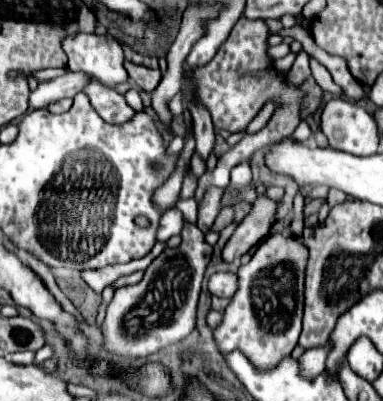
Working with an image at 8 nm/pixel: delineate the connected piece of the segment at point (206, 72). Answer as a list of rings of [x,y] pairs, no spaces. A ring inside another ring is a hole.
[[[242,16],[236,22],[230,36],[226,38],[226,42],[218,48],[216,56],[206,66],[198,68],[192,74],[196,78],[196,90],[198,90],[200,102],[210,110],[210,114],[214,118],[214,128],[226,128],[230,132],[240,132],[252,122],[252,118],[258,114],[258,110],[264,106],[264,102],[268,98],[274,98],[278,102],[278,108],[276,108],[274,116],[270,118],[270,122],[260,132],[256,132],[254,136],[242,138],[240,144],[236,144],[234,148],[230,148],[228,152],[224,152],[218,158],[218,164],[212,172],[206,172],[206,174],[200,176],[196,196],[194,196],[198,204],[202,202],[204,194],[210,186],[228,188],[230,170],[236,164],[250,158],[260,148],[274,148],[276,144],[280,144],[280,140],[288,138],[300,122],[300,118],[298,118],[300,112],[298,110],[300,110],[302,92],[298,88],[286,88],[284,76],[278,76],[270,68],[268,56],[266,56],[268,36],[270,36],[270,32],[268,32],[268,28],[262,20],[248,20],[248,18]]]

